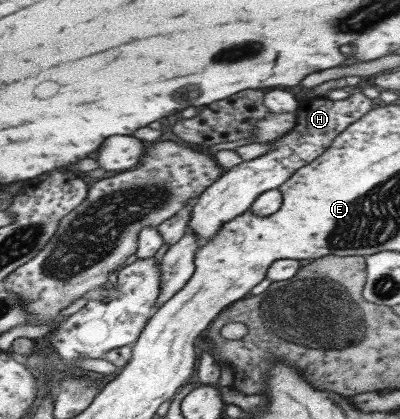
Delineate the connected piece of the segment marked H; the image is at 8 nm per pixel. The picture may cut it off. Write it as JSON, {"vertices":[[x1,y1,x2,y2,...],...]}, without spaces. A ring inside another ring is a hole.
{"vertices":[[359,85,348,88,348,96,341,100,330,100,323,96,311,97,299,103,296,121,280,137,270,140,270,148,264,154,252,160,243,161,223,172,199,196,189,213,188,230,198,236,198,243,205,244,219,227,228,220,241,216,251,207,251,203,265,190,277,189,285,184,291,173,317,158,331,141,346,126,367,114,371,108,371,99,361,93]]}

